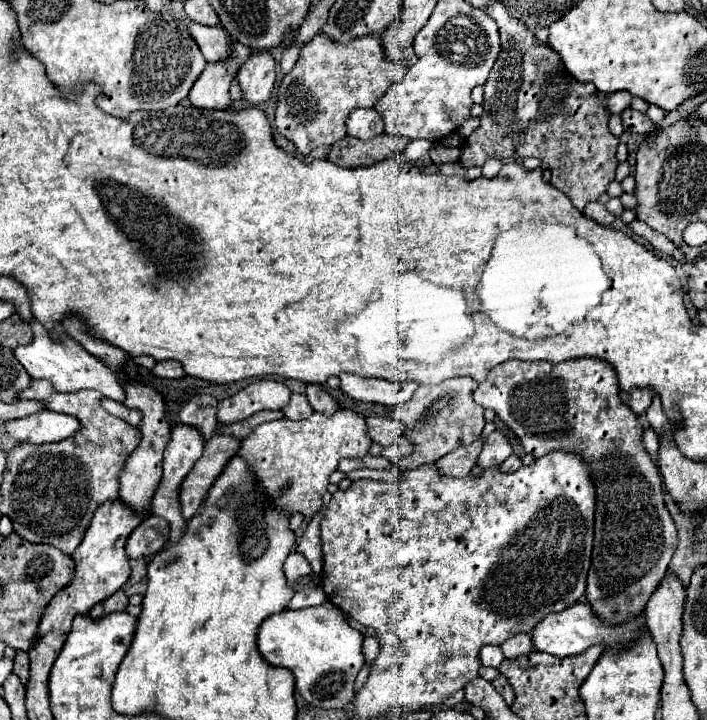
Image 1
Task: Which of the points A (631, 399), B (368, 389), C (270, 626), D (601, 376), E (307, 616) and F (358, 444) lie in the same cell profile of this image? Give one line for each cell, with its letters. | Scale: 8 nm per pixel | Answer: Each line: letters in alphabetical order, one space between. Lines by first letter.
A
B
C E
D
F

